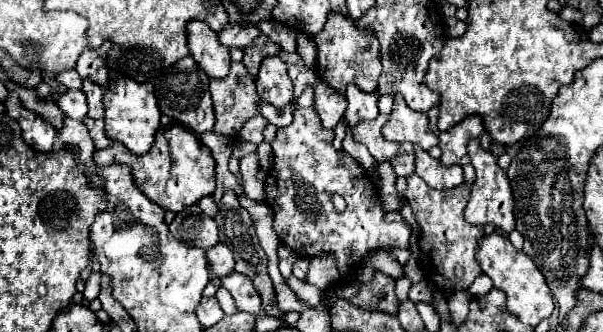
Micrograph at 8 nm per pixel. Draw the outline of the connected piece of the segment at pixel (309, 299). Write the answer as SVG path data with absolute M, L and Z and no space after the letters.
M293 275L284 281L297 294L297 297L308 306L315 307L320 304L321 291L316 286L307 284L307 282L299 280Z

